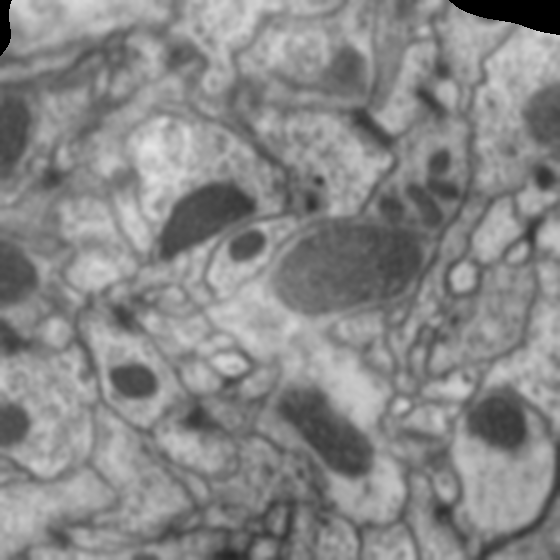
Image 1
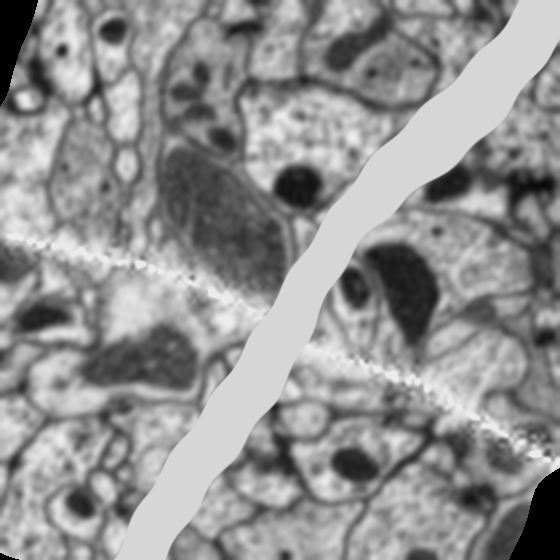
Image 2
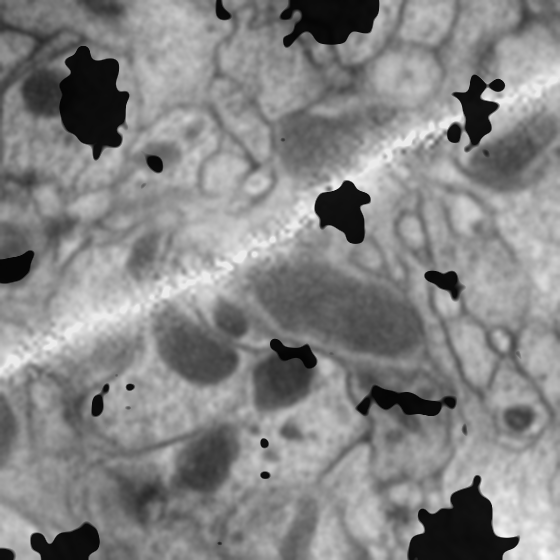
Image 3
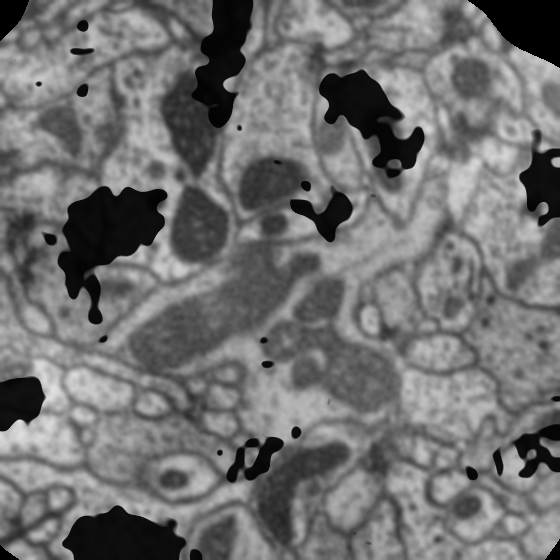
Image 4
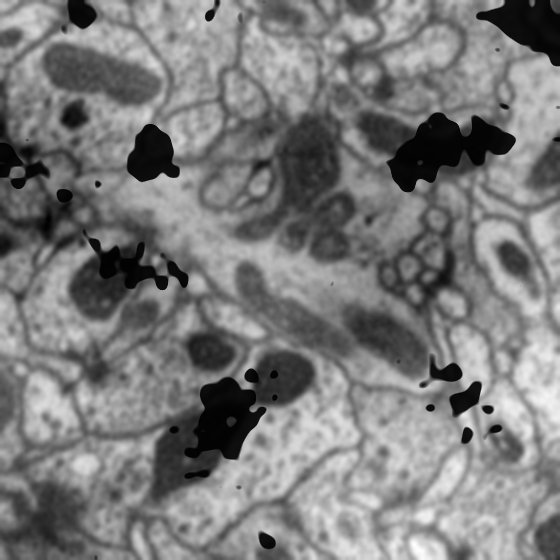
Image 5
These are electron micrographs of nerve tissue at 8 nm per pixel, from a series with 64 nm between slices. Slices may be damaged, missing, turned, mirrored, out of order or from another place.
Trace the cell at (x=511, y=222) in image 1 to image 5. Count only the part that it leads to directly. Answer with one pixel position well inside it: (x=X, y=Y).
(x=472, y=355)

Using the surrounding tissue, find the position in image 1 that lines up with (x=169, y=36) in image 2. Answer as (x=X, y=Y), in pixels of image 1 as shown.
(x=488, y=151)

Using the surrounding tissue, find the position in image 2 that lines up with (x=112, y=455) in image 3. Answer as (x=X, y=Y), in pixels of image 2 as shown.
(x=537, y=237)

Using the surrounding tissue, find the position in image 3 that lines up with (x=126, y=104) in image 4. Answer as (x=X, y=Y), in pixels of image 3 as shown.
(x=241, y=517)

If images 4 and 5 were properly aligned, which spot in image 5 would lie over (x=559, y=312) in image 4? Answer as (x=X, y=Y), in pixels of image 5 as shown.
(x=144, y=32)

